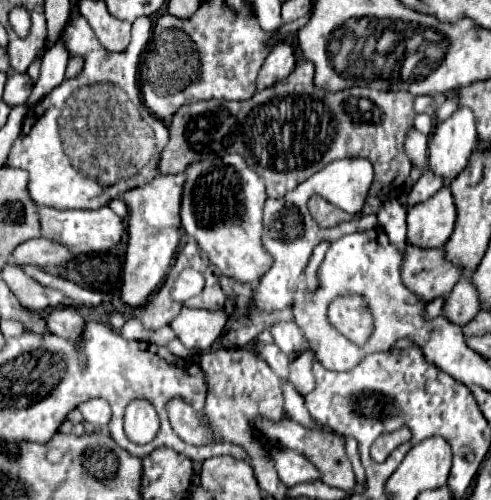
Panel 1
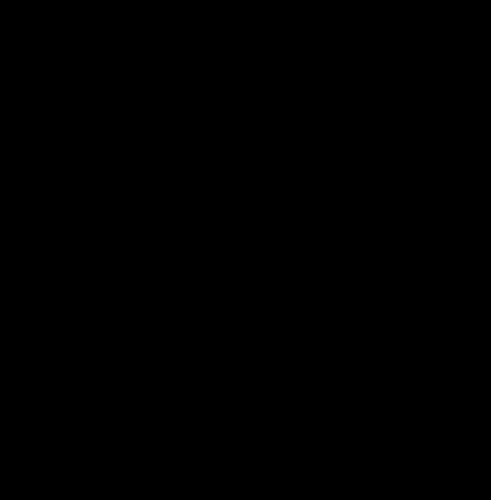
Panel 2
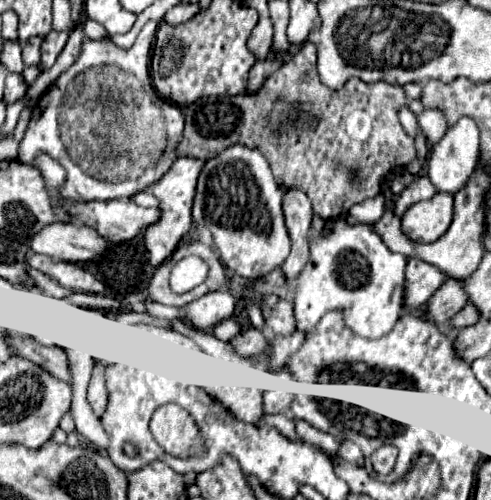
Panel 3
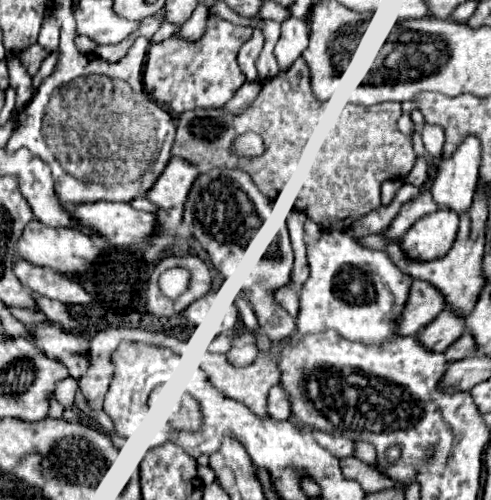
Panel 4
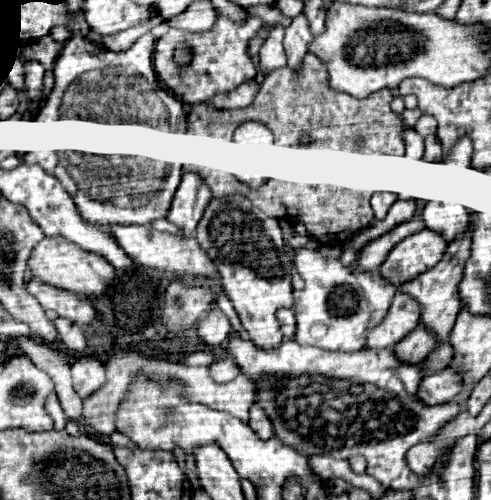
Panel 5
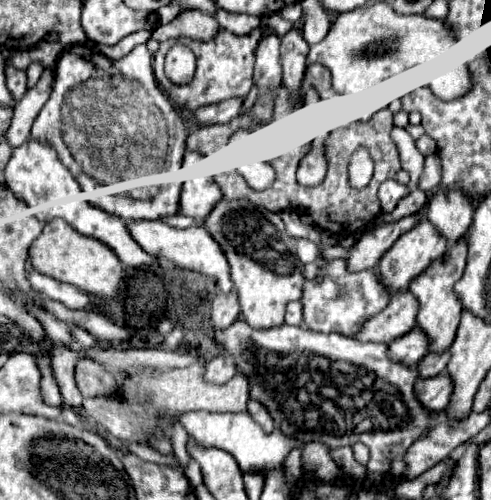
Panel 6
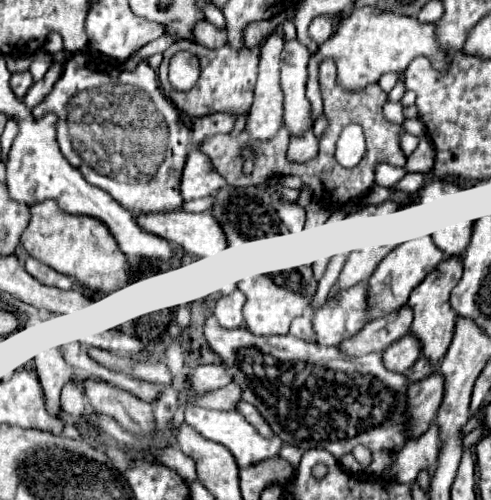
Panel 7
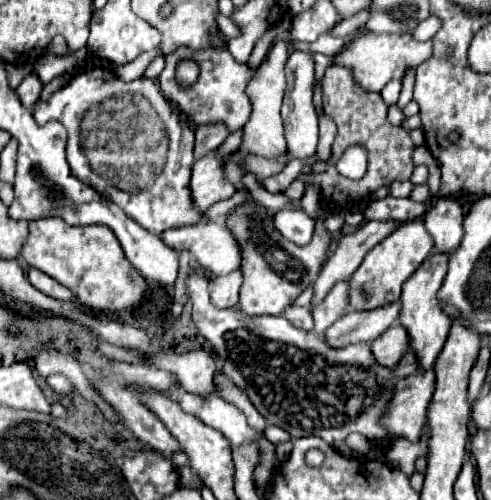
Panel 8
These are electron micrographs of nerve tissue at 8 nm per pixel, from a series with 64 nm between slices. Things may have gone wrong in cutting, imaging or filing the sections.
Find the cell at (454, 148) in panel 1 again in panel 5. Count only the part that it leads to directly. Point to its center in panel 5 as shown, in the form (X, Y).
(446, 213)

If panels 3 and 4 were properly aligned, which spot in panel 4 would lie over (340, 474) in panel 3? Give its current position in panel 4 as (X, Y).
(350, 474)

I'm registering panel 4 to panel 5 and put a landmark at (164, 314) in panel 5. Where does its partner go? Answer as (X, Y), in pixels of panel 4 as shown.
(158, 295)

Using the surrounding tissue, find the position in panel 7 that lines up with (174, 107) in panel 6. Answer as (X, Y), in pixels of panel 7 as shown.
(175, 112)

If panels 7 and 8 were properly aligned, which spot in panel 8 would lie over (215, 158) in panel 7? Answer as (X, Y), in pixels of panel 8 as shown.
(217, 164)

